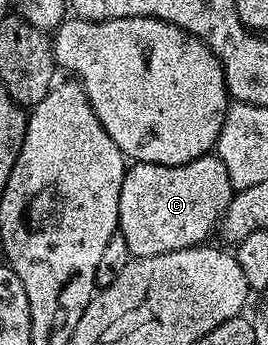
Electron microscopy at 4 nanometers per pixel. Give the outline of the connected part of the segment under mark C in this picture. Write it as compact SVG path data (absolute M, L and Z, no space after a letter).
M205 155L185 165L137 161L129 164L124 171L122 191L118 195L118 235L126 239L126 247L132 257L162 255L205 244L224 218L226 207L232 202L233 192L230 175L226 175L222 159L215 155Z

